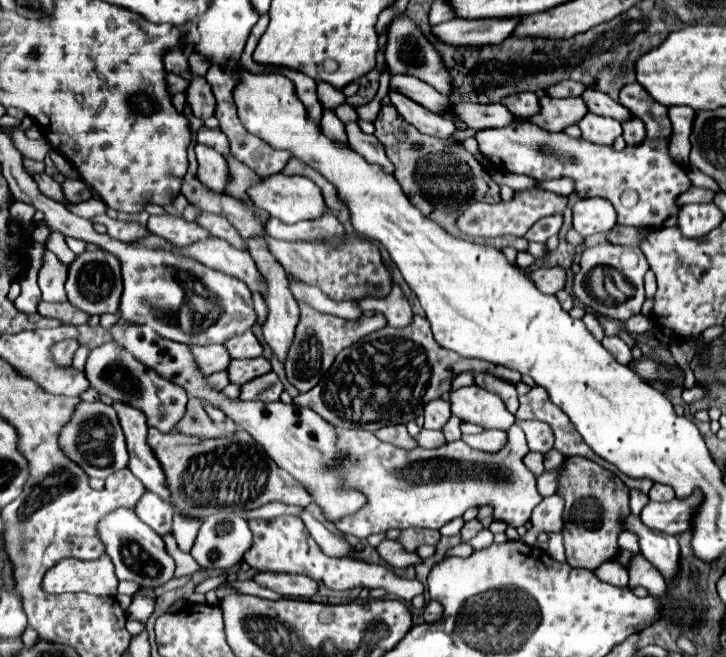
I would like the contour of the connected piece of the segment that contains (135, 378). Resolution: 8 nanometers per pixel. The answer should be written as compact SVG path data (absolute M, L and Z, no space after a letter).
M115 340L105 342L103 346L91 350L85 364L85 374L87 380L91 382L91 388L95 388L103 396L113 398L113 390L123 390L123 400L127 400L129 406L141 410L147 416L147 424L159 428L161 432L171 432L175 424L183 418L187 406L185 388L171 384L167 378L143 366L139 360L135 360L135 356L131 356L131 352L115 344Z

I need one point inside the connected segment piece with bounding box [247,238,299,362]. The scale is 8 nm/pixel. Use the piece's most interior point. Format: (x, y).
(279, 329)

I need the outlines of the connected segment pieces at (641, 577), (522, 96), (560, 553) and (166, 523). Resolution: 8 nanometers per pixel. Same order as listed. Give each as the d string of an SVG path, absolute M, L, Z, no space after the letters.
M637 554L637 560L633 560L633 566L629 568L629 587L636 586L645 586L649 594L655 596L655 602L659 602L667 592L667 584L661 572L641 554Z
M519 92L519 94L505 96L501 100L501 104L513 116L521 116L521 118L531 118L533 114L539 112L539 100L537 100L537 96L533 92Z
M560 532L549 533L546 552L549 556L553 556L555 560L565 562L565 549L563 545L563 537Z
M153 492L143 494L137 508L135 508L135 512L159 536L171 534L171 524L173 524L175 510L167 502L163 502L161 498L157 498L157 494L153 494Z

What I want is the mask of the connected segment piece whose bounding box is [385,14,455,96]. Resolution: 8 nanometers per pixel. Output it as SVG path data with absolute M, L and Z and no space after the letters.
M405 14L393 16L389 30L387 30L387 46L385 46L385 62L391 74L409 74L415 76L427 84L431 84L437 92L443 92L443 96L451 96L455 86L451 84L451 74L447 72L447 66L443 64L443 58L435 50L435 46L423 36L421 28Z

